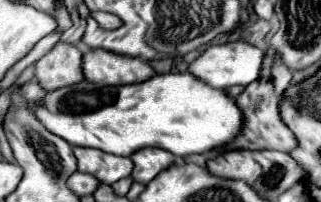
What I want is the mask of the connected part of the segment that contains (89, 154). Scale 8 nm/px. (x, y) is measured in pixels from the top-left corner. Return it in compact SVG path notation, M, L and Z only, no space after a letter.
M75 146L73 154L77 156L79 172L93 174L93 176L97 176L97 180L101 180L105 184L113 184L113 182L129 176L133 170L131 158L105 154L95 148L77 148Z

